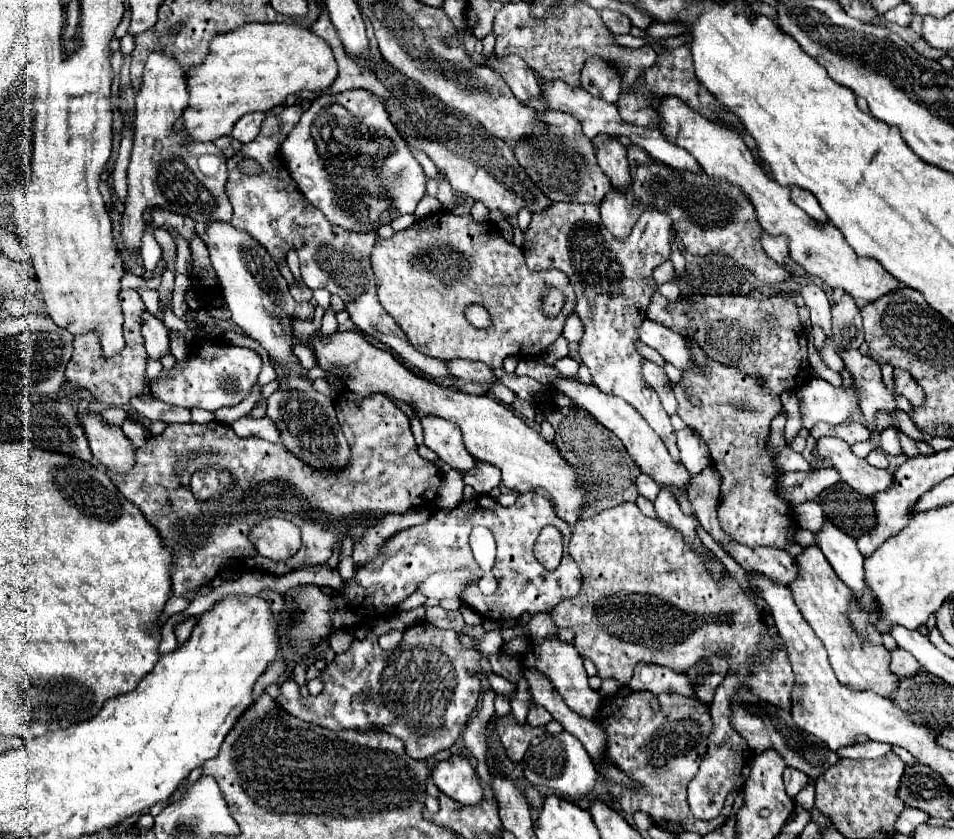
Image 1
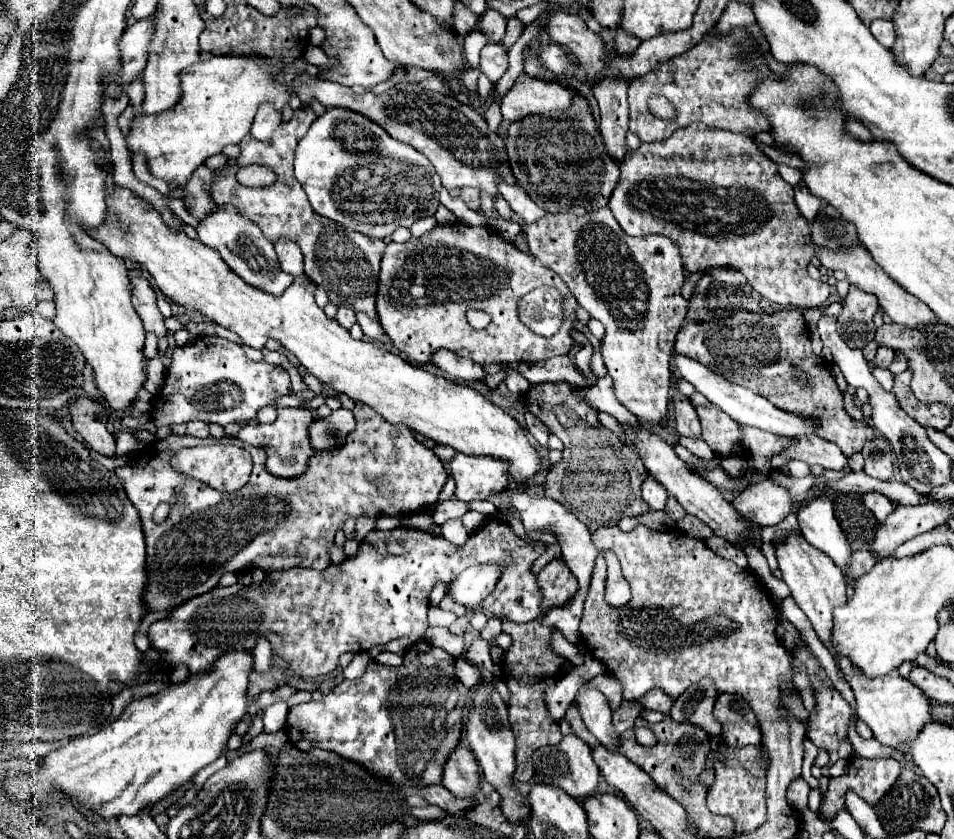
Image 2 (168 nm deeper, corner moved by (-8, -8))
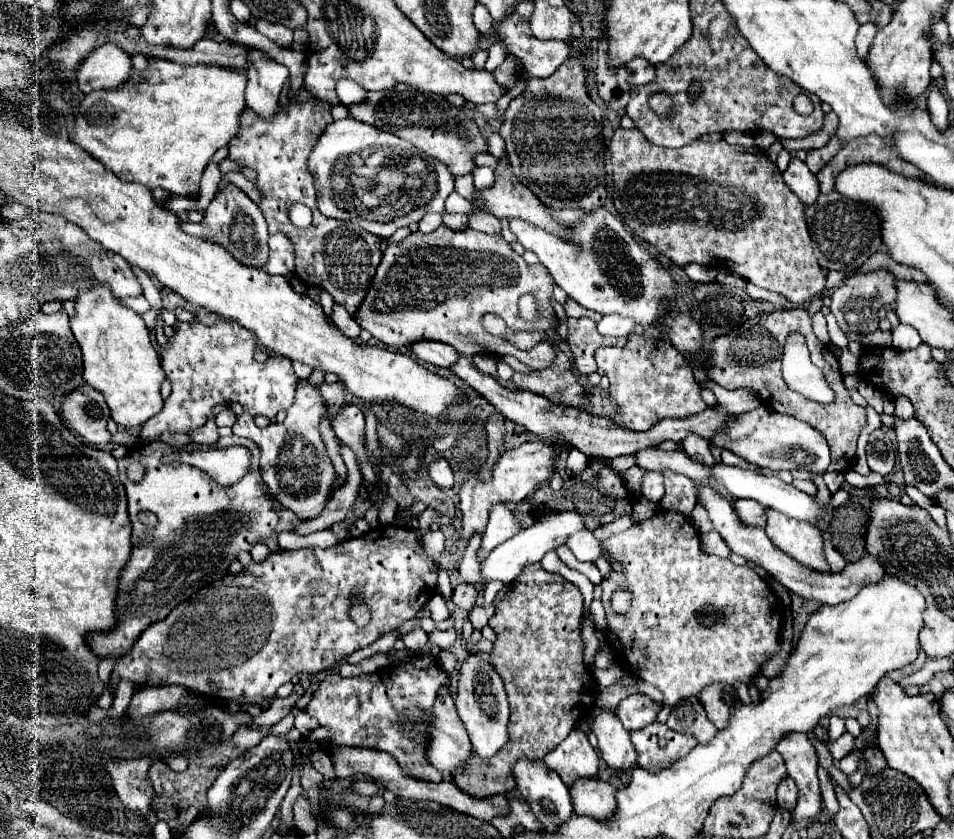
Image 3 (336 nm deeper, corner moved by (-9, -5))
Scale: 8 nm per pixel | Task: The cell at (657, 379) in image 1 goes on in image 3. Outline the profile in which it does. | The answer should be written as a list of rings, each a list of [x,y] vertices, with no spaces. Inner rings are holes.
[[[689,433],[683,441],[681,441],[681,447],[691,453],[691,457],[699,457],[699,461],[707,461],[707,465],[713,465],[715,459],[709,451],[709,441],[699,437],[697,433]]]

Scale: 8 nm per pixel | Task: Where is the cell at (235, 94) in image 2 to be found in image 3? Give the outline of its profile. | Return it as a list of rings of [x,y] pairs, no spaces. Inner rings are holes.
[[[149,59],[149,67],[145,73],[133,71],[131,73],[131,81],[123,87],[123,89],[115,89],[115,91],[95,91],[85,95],[85,99],[81,101],[77,113],[75,113],[75,133],[73,133],[73,143],[81,145],[87,153],[91,153],[95,159],[99,159],[107,169],[113,169],[113,173],[123,179],[123,181],[135,181],[141,183],[145,187],[161,187],[165,191],[169,191],[171,195],[183,195],[183,197],[193,197],[199,193],[199,179],[201,173],[205,169],[205,165],[211,161],[213,153],[219,147],[225,147],[239,131],[241,127],[241,115],[247,109],[245,103],[245,87],[247,87],[247,75],[237,71],[237,69],[229,69],[229,67],[217,67],[217,65],[179,65],[173,61],[163,61],[163,59]]]

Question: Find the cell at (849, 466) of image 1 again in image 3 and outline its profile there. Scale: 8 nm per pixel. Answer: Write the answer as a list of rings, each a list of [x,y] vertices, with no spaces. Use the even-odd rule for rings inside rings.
[[[761,405],[755,411],[741,413],[737,421],[727,423],[725,431],[711,439],[713,445],[725,447],[745,461],[761,467],[769,467],[773,471],[781,469],[805,469],[809,473],[825,473],[831,463],[831,449],[821,431],[811,429],[811,425],[797,421],[791,415],[783,415],[777,411],[769,411],[769,407]]]

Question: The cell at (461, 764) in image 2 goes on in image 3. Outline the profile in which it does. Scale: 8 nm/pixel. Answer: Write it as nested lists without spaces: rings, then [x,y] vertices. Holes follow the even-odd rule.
[[[443,687],[433,707],[431,751],[427,757],[441,773],[451,775],[455,769],[467,763],[471,753],[471,741],[463,729],[463,721],[459,721],[451,691],[449,687]]]

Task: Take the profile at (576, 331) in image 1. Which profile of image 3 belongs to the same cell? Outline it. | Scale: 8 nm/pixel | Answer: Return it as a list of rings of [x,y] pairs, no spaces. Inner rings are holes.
[[[605,315],[597,323],[597,331],[601,335],[611,335],[611,337],[627,337],[633,331],[633,327],[635,323],[631,323],[631,319],[615,317],[615,315]]]

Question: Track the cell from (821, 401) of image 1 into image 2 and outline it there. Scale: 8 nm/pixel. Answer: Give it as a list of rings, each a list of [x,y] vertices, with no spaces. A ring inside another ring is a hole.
[[[676,354],[674,358],[676,362],[676,368],[678,372],[682,374],[682,378],[686,378],[700,394],[704,394],[712,404],[716,404],[720,410],[724,410],[732,420],[736,420],[738,424],[746,424],[746,426],[756,426],[760,430],[766,430],[766,432],[772,432],[772,434],[778,434],[778,436],[802,436],[802,434],[812,434],[816,432],[816,422],[812,422],[812,418],[800,418],[796,414],[790,414],[790,412],[784,412],[784,410],[778,410],[776,406],[772,406],[766,398],[750,392],[748,388],[742,388],[742,386],[736,386],[736,384],[730,384],[726,382],[722,376],[714,374],[712,370],[708,370],[706,366],[686,358],[686,356],[680,356]]]

